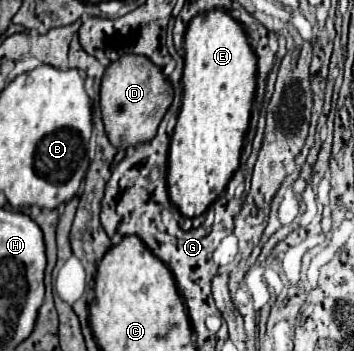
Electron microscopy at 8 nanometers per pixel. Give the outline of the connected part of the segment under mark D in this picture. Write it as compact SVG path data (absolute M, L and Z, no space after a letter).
M133 53L121 55L105 69L99 105L105 131L113 147L127 149L137 143L151 141L171 103L173 103L173 85L149 57Z

